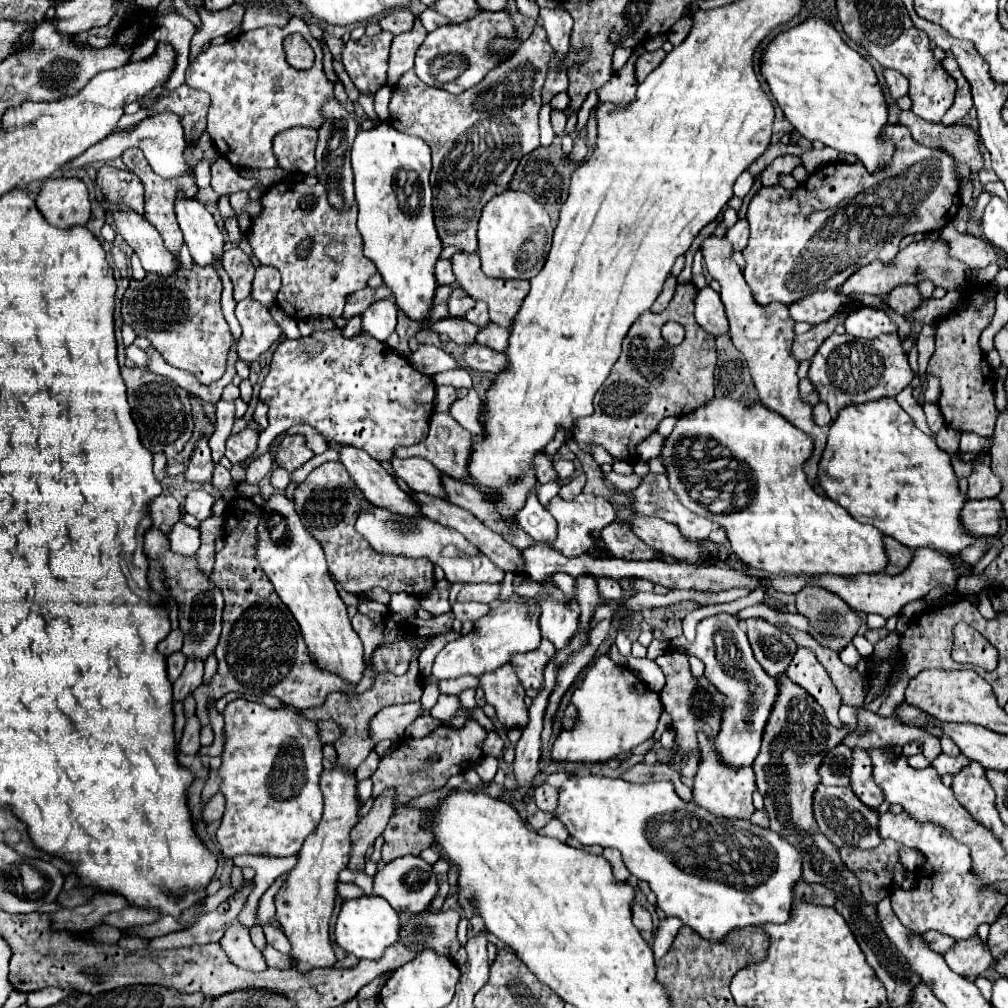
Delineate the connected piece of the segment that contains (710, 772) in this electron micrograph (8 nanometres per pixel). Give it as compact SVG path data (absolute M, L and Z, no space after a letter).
M710 746L710 750L702 756L698 764L698 772L694 778L694 802L706 810L710 810L716 816L728 816L728 818L744 818L748 820L754 812L752 806L752 792L756 790L754 770L748 768L732 768L724 764L724 760L718 756L716 748Z

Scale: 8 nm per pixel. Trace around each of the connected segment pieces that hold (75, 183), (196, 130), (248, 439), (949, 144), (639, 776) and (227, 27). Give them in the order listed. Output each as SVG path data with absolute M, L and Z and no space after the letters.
M52 178L44 182L42 192L36 196L36 206L52 226L64 230L86 226L90 218L88 188L76 178Z
M182 84L176 90L166 90L166 86L156 86L146 96L142 96L138 100L138 104L140 104L140 108L148 108L152 112L148 116L156 116L156 114L162 114L162 112L178 114L180 124L184 126L186 142L196 142L202 136L202 132L206 130L206 114L208 114L208 108L210 108L210 96L206 92L202 92L202 90L190 88L188 84Z
M246 428L240 434L230 436L226 440L226 458L232 464L242 464L244 460L248 460L258 448L258 434L260 434L258 430Z
M912 110L900 112L900 124L912 132L916 142L946 148L946 152L950 152L950 156L954 156L958 162L966 164L970 172L980 172L984 168L980 154L980 136L972 126L962 122L952 126L944 126L942 122L926 122L914 116Z
M638 762L638 764L632 766L628 772L624 772L622 778L624 778L626 782L634 782L634 784L668 780L668 782L674 784L674 788L676 788L676 792L678 792L678 796L680 796L682 800L688 802L688 800L692 798L692 790L690 790L686 784L682 784L680 774L678 774L676 770L672 770L668 764L660 764L660 762L656 762L656 764Z
M232 4L226 12L218 12L218 14L210 16L210 14L202 12L202 8L198 8L198 12L202 16L202 28L192 38L190 56L196 56L216 36L224 36L224 34L232 32L234 28L238 28L242 24L244 10L246 10L244 4Z

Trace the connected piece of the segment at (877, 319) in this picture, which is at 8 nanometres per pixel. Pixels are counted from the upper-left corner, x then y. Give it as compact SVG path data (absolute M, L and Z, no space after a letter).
M862 308L854 314L850 314L844 322L846 330L854 338L864 338L864 340L874 340L880 334L894 334L898 332L898 326L894 320L888 316L886 310L878 308Z

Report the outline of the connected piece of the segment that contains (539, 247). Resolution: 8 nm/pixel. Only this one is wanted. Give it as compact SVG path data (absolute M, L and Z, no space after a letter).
M506 190L502 196L494 196L486 204L478 224L478 256L482 260L482 272L490 278L534 278L548 256L552 244L552 220L544 206L524 192Z

